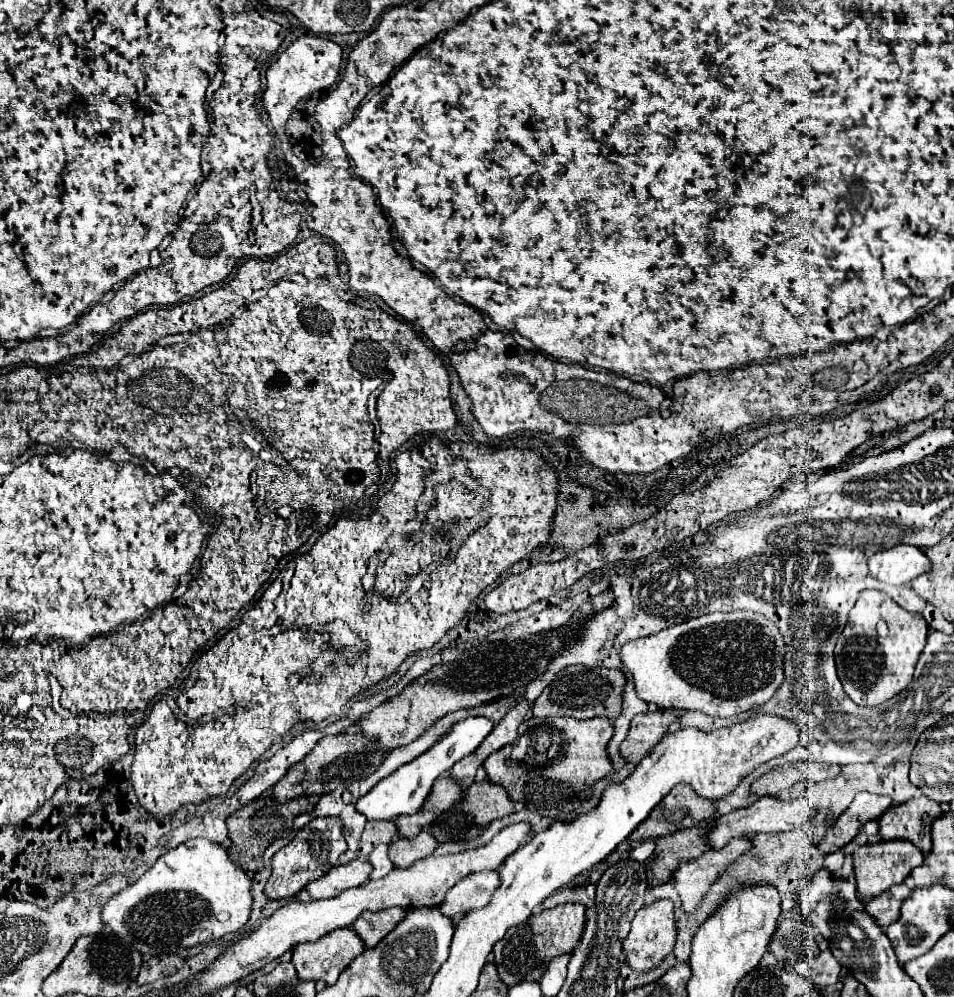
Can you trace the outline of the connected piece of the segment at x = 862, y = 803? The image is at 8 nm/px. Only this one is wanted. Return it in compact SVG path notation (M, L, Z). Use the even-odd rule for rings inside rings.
M859 792L855 796L855 800L851 802L851 806L837 818L835 826L825 832L825 836L819 842L819 850L823 854L829 854L833 850L849 844L855 838L857 830L865 822L877 820L891 806L891 802L893 800L889 800L887 796Z

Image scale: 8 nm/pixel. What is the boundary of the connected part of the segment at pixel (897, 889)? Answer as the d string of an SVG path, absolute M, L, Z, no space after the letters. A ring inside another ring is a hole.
M897 884L893 888L889 888L889 892L885 890L881 896L865 900L865 910L877 920L877 924L881 928L887 928L889 924L893 924L897 920L901 902L905 900L905 896L909 896L909 892L913 892L913 890L907 884Z

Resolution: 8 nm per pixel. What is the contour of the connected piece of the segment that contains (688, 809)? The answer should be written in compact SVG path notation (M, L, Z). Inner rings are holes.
M677 784L665 796L665 800L661 800L661 804L653 808L649 818L631 832L629 842L669 836L677 830L691 828L701 820L709 820L715 816L717 810L711 800L697 796L687 784Z

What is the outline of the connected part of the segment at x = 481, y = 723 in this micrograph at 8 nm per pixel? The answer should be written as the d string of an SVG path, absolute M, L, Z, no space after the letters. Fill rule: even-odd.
M469 716L461 722L455 722L447 734L443 734L427 752L417 756L415 760L399 766L393 774L383 778L379 784L375 784L361 800L357 800L357 810L365 814L369 820L395 820L399 814L415 814L425 798L429 796L429 790L439 774L447 772L457 760L477 750L477 746L483 742L483 738L493 730L493 722L485 716Z

